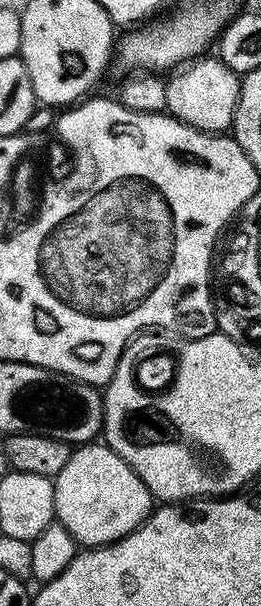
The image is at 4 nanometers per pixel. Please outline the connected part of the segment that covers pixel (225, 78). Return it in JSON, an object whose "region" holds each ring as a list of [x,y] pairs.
{"region":[[[203,56],[169,74],[166,81],[165,112],[193,129],[200,129],[204,133],[225,134],[233,126],[241,86],[239,74],[231,71],[217,56]]]}

